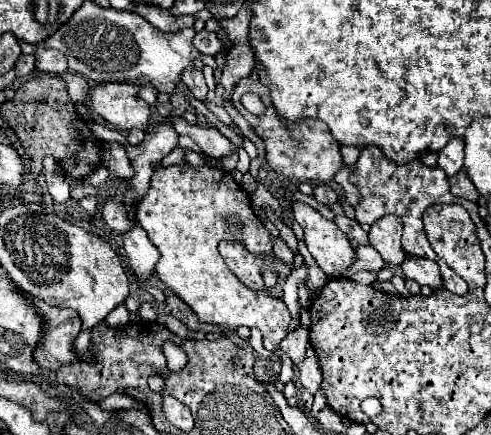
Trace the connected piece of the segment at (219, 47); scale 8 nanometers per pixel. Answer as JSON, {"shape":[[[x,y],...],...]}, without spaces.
{"shape":[[[200,31],[200,33],[196,33],[196,37],[194,37],[194,47],[202,53],[202,55],[220,55],[220,53],[224,53],[226,51],[226,47],[224,47],[224,43],[220,41],[220,37],[216,35],[216,33],[212,33],[212,31]]]}

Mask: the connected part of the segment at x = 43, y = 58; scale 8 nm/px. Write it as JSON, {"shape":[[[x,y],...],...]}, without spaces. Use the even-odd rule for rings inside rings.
{"shape":[[[38,45],[34,51],[34,57],[36,57],[36,71],[56,73],[56,75],[62,75],[68,71],[64,53],[60,53],[56,49],[46,49],[46,47]]]}

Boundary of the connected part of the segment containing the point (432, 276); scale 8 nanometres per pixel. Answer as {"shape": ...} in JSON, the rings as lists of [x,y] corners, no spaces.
{"shape":[[[406,255],[404,263],[402,263],[402,271],[404,271],[404,275],[408,279],[414,279],[418,285],[428,285],[432,289],[440,289],[442,287],[440,269],[438,269],[438,265],[434,261]]]}

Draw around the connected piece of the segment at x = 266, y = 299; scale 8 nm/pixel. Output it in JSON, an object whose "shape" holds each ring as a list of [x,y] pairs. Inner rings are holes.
{"shape":[[[188,161],[156,169],[146,197],[136,205],[136,221],[146,229],[148,239],[160,251],[156,263],[158,277],[192,307],[200,321],[232,329],[240,325],[256,327],[264,335],[264,347],[268,351],[278,349],[292,319],[288,317],[286,303],[268,295],[268,291],[256,293],[244,287],[218,253],[218,243],[224,239],[240,241],[253,254],[273,253],[270,231],[254,213],[250,195],[230,173],[208,165],[192,167]]]}

